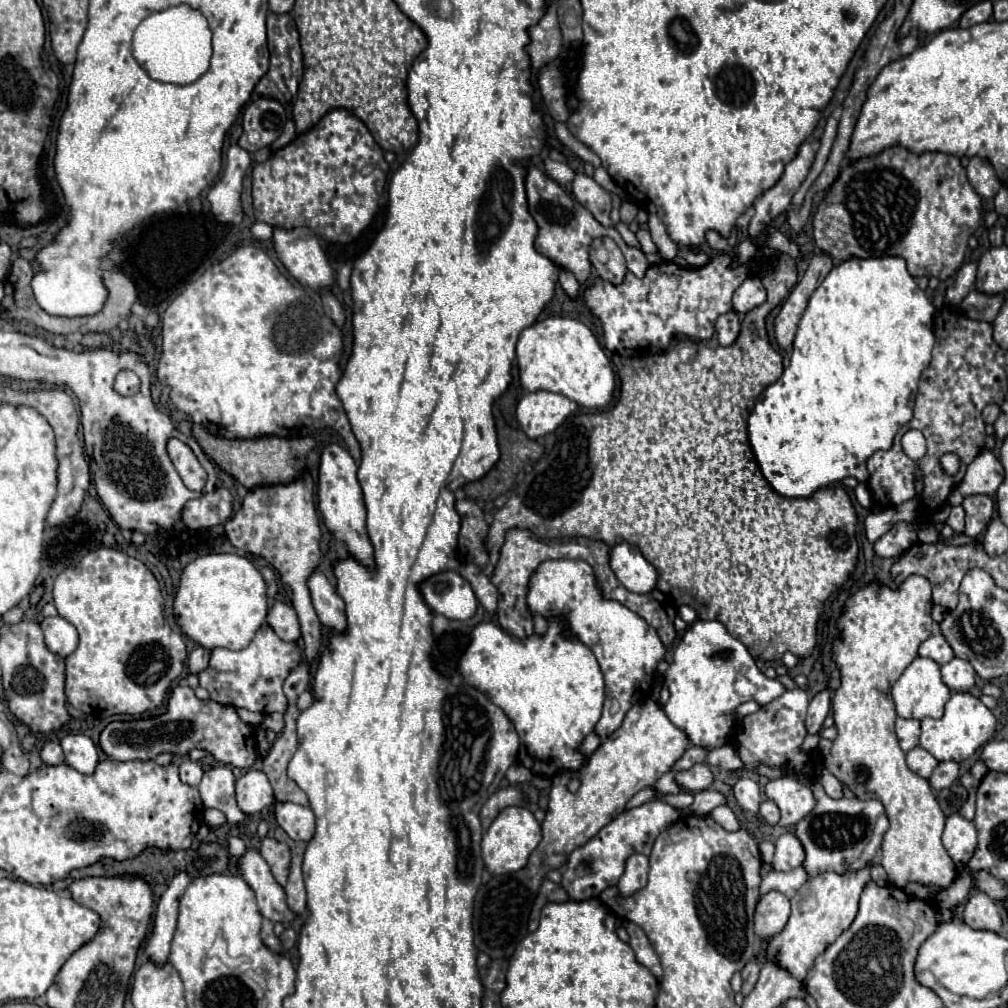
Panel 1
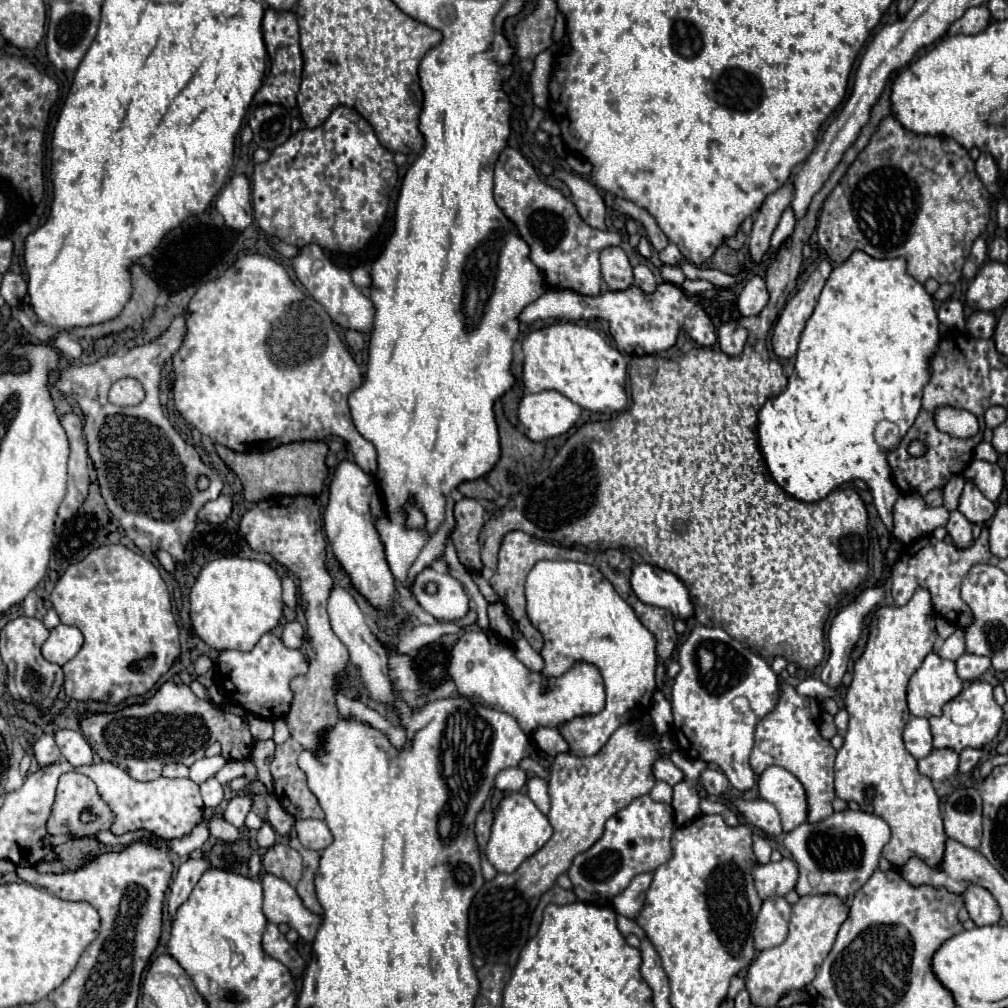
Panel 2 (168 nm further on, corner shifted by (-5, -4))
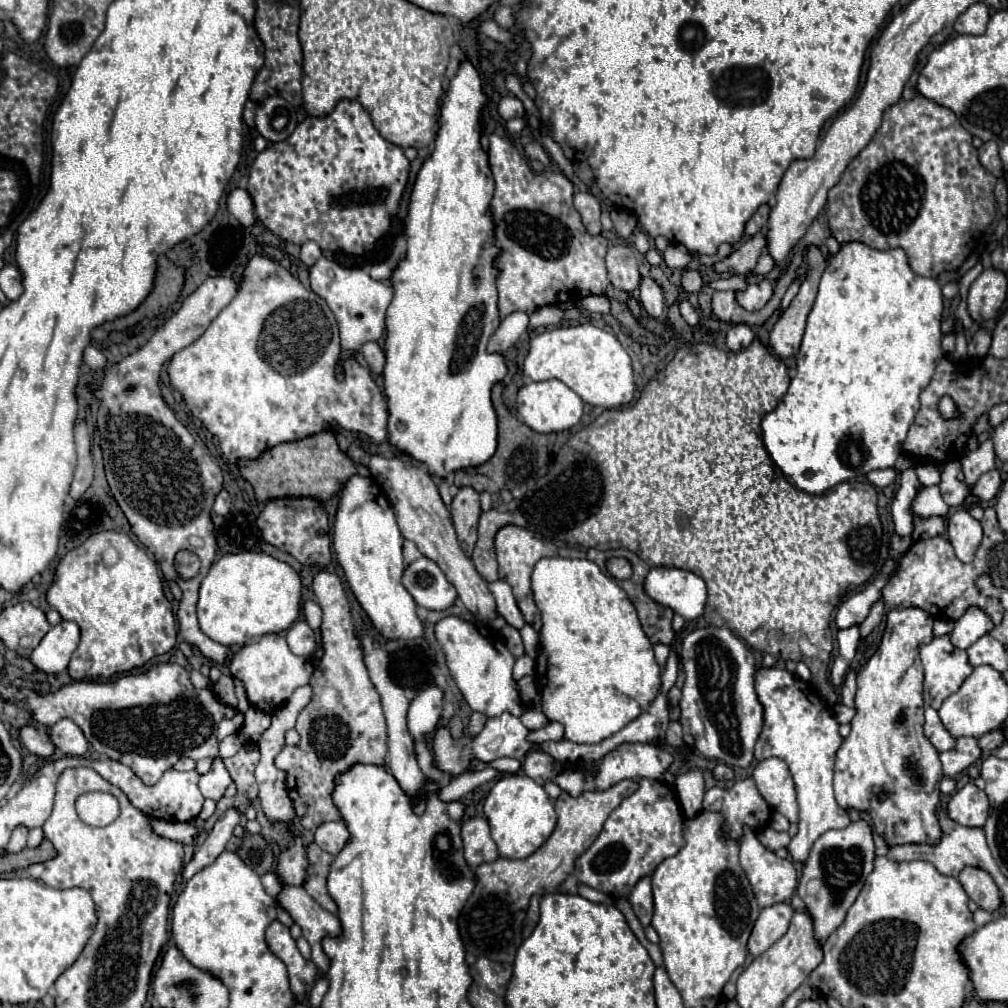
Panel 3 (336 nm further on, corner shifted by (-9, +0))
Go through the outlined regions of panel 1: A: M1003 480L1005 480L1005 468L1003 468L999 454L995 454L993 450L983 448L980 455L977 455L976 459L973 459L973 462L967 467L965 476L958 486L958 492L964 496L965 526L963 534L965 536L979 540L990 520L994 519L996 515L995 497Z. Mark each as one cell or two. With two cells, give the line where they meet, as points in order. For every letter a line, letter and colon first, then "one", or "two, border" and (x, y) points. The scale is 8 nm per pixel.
A: two, border (964, 497), (966, 495), (984, 494), (994, 498)

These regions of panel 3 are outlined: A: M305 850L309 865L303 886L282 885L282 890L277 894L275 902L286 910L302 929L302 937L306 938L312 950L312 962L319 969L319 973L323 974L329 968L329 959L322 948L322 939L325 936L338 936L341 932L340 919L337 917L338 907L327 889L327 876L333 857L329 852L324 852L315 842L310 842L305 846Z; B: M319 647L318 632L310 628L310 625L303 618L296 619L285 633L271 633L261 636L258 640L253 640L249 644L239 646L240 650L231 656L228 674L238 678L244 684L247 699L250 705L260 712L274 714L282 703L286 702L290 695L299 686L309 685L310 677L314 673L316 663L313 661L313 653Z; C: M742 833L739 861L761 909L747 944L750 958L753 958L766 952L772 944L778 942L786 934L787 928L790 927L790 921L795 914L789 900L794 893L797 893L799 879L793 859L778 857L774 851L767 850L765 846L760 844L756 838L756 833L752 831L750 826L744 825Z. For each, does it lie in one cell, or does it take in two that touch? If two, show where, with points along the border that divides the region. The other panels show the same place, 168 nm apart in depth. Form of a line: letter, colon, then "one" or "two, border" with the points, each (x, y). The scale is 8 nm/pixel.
A: two, border (302, 887), (326, 910), (336, 915)
B: two, border (285, 633), (285, 642), (291, 651), (298, 655), (310, 655), (312, 657)
C: two, border (788, 901), (776, 902), (760, 908)

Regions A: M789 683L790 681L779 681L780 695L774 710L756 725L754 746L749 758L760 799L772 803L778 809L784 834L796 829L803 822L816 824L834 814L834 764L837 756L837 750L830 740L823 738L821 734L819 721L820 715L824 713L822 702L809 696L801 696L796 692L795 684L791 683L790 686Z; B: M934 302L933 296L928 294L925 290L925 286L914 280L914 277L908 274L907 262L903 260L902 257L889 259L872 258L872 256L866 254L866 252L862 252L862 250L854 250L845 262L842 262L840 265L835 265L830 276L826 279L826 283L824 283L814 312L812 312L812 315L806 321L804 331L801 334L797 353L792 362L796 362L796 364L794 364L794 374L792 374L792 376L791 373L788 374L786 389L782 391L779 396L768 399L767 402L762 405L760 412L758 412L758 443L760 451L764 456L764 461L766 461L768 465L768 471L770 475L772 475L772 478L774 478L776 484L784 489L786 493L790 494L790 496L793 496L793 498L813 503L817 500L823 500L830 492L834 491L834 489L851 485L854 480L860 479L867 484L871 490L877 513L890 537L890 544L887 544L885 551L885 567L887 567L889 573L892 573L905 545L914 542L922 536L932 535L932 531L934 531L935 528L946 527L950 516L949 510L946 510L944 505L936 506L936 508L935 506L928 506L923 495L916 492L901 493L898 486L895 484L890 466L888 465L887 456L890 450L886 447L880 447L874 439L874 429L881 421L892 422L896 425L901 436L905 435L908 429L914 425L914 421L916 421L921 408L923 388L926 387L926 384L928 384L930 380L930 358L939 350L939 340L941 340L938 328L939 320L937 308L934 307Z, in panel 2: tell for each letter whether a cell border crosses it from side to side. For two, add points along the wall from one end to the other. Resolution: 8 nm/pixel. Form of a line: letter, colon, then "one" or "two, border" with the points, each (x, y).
A: two, border (756, 778), (769, 765), (782, 765), (785, 767), (798, 780), (805, 792), (807, 820)
B: two, border (901, 493), (893, 503), (892, 534), (904, 545)

